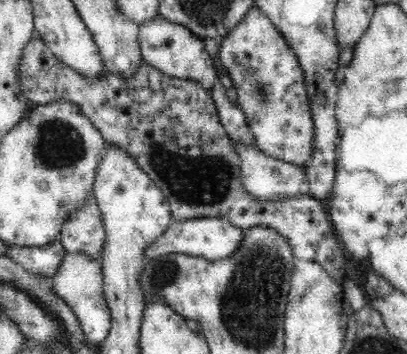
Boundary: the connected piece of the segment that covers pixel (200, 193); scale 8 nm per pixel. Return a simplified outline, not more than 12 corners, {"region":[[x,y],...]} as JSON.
{"region":[[41,39],[17,76],[129,152],[173,220],[269,226],[339,284],[324,201],[265,202],[215,98],[145,61],[85,78]]}

